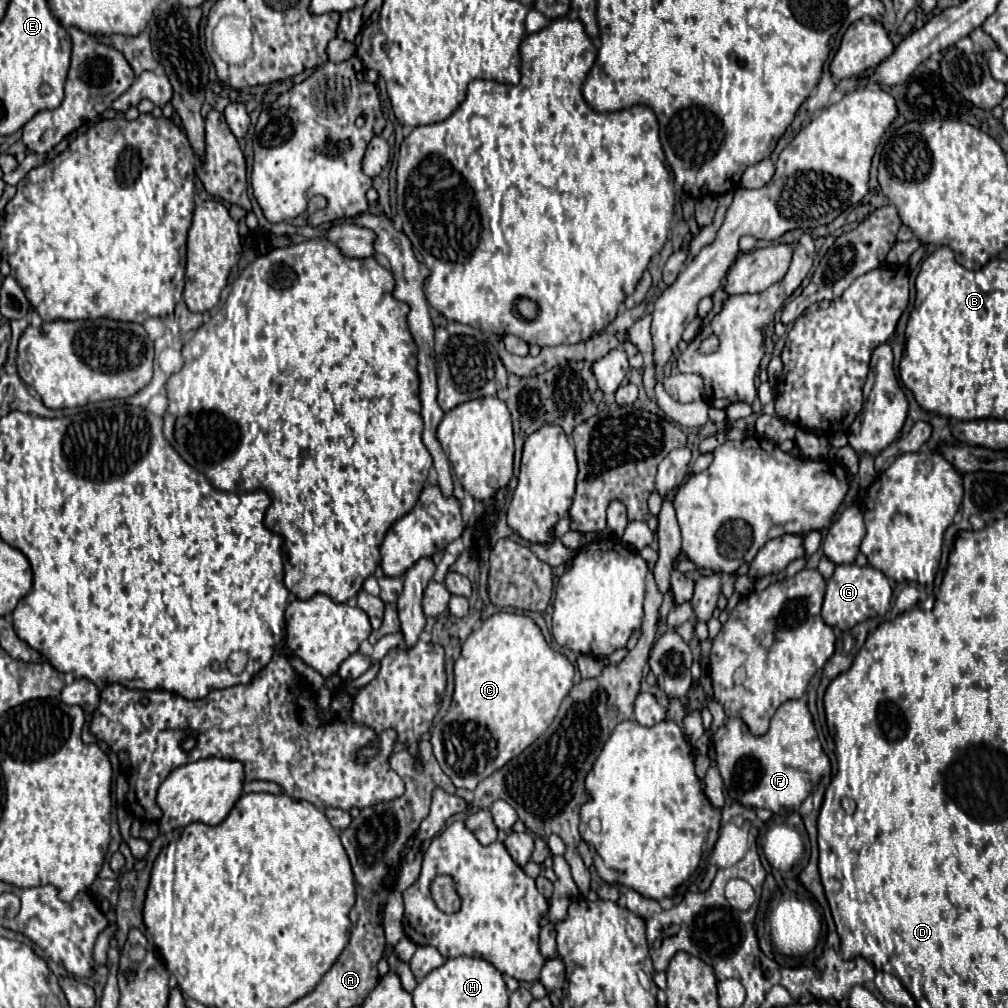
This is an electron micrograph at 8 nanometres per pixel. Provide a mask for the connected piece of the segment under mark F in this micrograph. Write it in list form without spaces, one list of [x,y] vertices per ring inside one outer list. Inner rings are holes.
[[[802,700],[784,702],[772,716],[770,730],[764,736],[752,736],[740,718],[730,718],[728,724],[724,724],[716,730],[714,746],[716,746],[716,760],[718,760],[720,776],[724,780],[724,786],[728,790],[730,798],[738,800],[744,806],[768,808],[774,814],[788,814],[790,810],[792,812],[798,810],[798,806],[806,800],[806,796],[812,792],[812,788],[820,782],[820,778],[824,774],[830,774],[830,760],[822,750],[810,710],[808,710],[806,702],[802,702]]]

